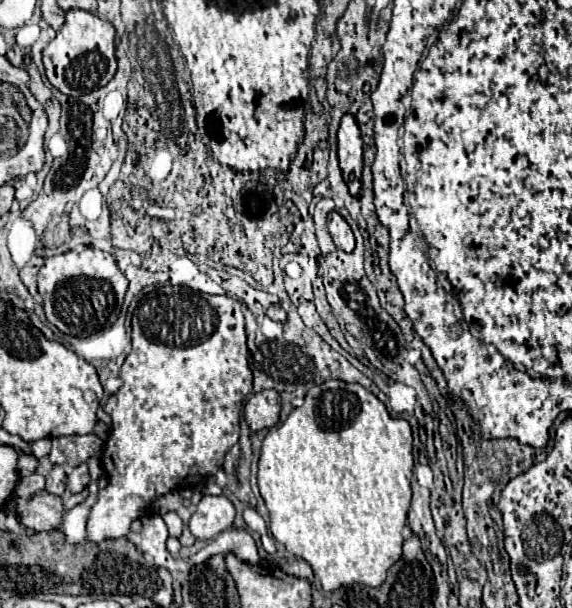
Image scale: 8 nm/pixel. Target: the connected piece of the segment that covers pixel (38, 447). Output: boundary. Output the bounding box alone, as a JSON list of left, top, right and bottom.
[31,439,51,459]

